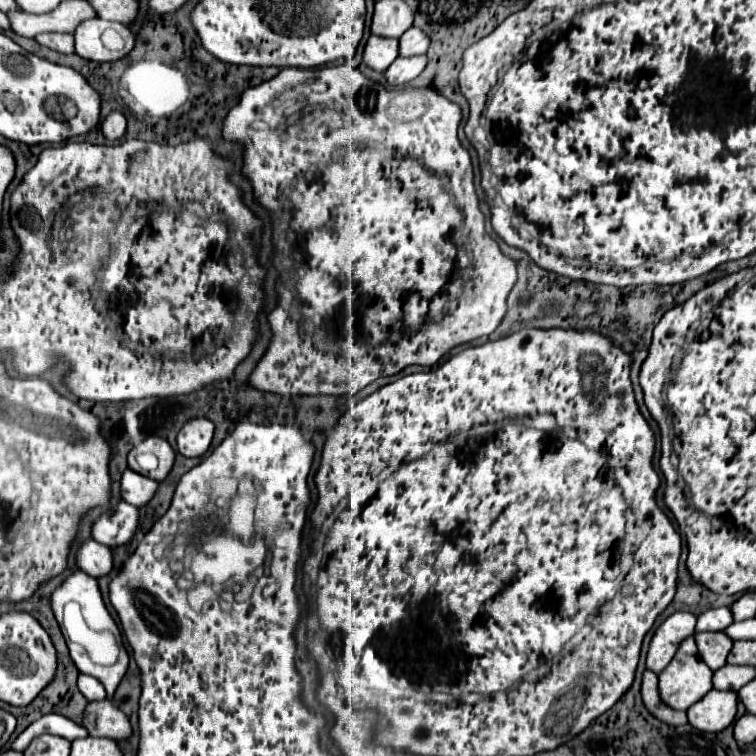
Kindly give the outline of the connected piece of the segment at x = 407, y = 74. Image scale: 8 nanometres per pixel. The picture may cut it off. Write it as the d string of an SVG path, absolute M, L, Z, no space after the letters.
M399 56L397 62L393 62L383 74L385 74L387 84L403 86L403 84L409 84L411 80L415 80L423 72L425 64L427 64L425 56L413 56L413 58Z

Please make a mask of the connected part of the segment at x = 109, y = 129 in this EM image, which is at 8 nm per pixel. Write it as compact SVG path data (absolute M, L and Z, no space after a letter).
M109 112L105 116L105 120L101 122L101 130L105 134L105 138L109 140L119 140L123 134L125 134L125 116L121 112Z

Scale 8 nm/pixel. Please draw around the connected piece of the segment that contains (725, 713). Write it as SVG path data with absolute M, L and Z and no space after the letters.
M709 690L699 702L687 710L687 720L701 732L725 730L737 714L737 694L723 690Z

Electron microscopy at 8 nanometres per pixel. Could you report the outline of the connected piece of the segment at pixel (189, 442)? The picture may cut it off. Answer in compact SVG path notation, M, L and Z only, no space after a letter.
M209 418L187 420L177 434L177 450L187 458L197 458L207 452L213 440L213 422Z

